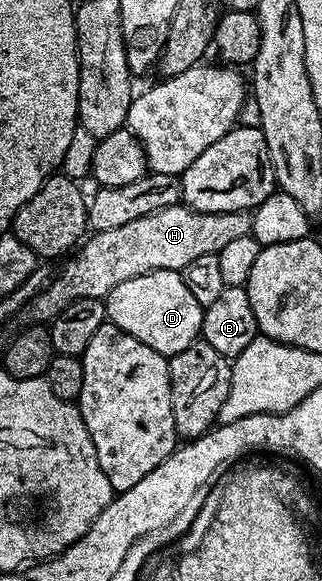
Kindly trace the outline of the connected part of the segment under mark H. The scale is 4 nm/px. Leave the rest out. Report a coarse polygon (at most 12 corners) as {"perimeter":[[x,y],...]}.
{"perimeter":[[179,205],[95,231],[30,302],[48,325],[120,281],[182,272],[249,235],[250,211]]}

